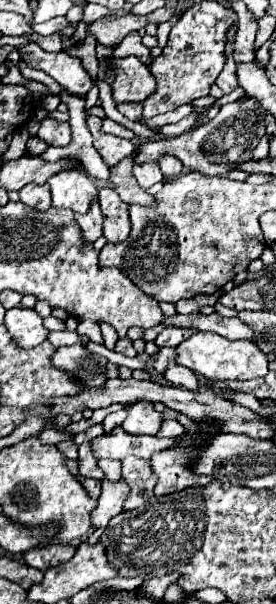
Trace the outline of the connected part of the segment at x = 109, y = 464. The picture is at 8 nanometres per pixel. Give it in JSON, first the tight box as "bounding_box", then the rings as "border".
{"bounding_box":[98,460,120,482],"border":[[[100,460],[100,462],[98,462],[98,468],[104,472],[104,480],[110,480],[110,482],[120,480],[120,462]]]}

